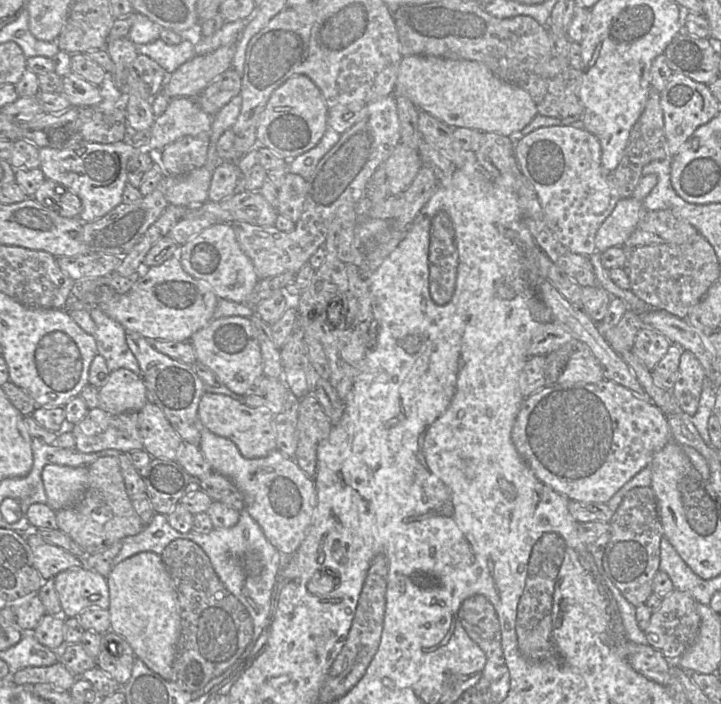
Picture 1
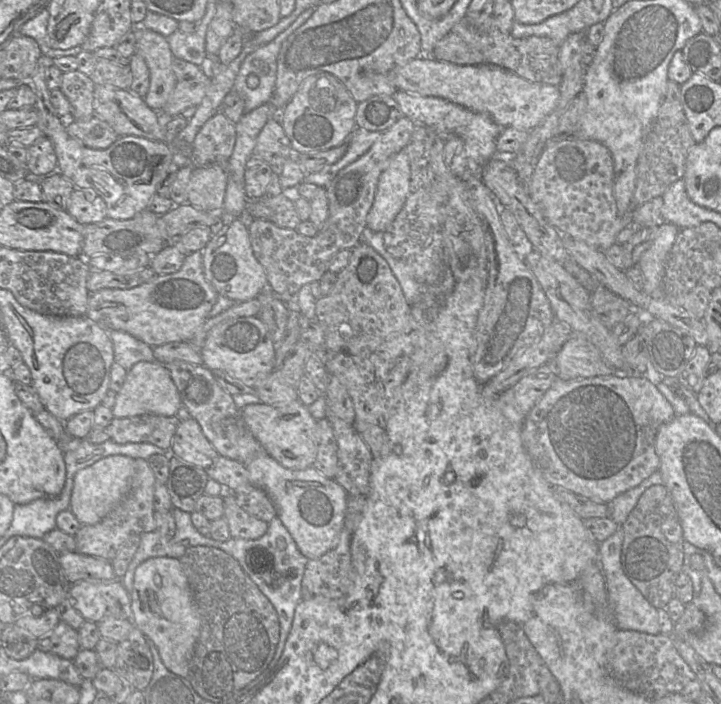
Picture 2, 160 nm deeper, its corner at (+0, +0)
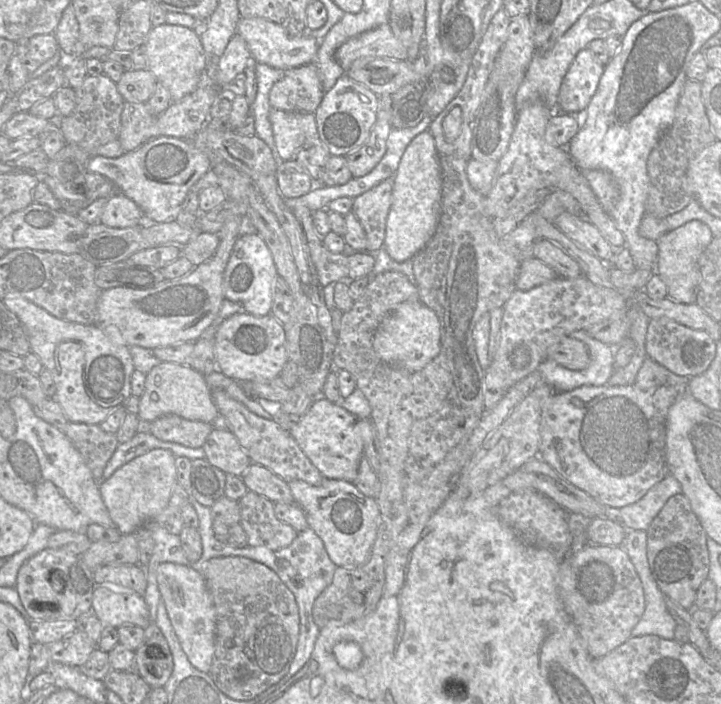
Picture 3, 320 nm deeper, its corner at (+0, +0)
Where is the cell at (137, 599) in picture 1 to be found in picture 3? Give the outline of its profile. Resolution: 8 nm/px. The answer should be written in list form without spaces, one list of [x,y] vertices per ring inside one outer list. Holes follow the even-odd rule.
[[[163,562],[156,567],[156,581],[160,600],[189,662],[209,673],[215,651],[216,610],[204,577],[191,567]]]

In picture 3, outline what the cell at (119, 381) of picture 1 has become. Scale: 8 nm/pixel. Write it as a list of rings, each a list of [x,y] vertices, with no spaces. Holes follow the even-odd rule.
[[[161,361],[146,374],[144,392],[139,397],[136,415],[142,422],[151,422],[164,415],[177,415],[207,423],[220,422],[211,391],[204,375],[193,367]]]

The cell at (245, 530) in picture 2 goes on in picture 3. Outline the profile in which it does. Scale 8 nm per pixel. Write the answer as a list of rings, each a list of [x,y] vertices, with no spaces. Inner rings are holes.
[[[248,491],[239,501],[240,526],[248,537],[248,545],[280,550],[289,546],[298,532],[275,516],[274,502]]]

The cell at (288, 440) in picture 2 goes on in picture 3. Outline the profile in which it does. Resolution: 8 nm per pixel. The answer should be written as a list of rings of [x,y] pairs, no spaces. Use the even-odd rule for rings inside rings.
[[[322,397],[315,399],[309,410],[285,430],[325,478],[350,482],[356,479],[365,444],[373,436],[369,418],[360,418],[342,405]]]

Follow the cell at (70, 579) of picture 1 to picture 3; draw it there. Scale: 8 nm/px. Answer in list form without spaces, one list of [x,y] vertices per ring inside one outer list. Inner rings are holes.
[[[104,583],[97,585],[93,592],[92,613],[104,625],[114,628],[133,625],[144,629],[152,623],[149,607],[142,596],[116,592]]]

